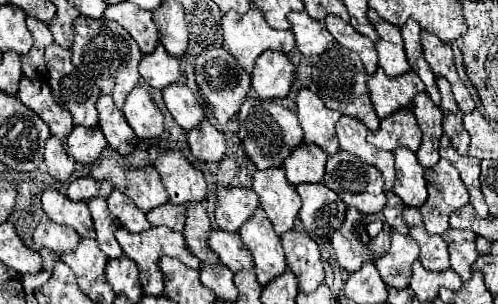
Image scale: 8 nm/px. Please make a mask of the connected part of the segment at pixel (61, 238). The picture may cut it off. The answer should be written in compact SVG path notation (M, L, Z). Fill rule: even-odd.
M42 220L38 224L38 228L34 230L34 242L56 254L74 250L78 240L80 240L80 236L74 230L70 230L68 226L58 226L50 220Z

